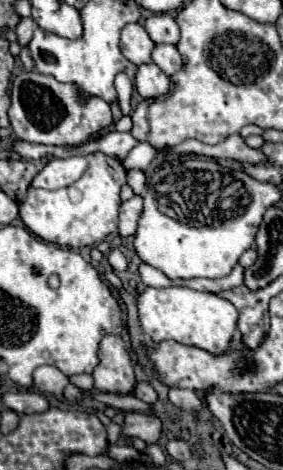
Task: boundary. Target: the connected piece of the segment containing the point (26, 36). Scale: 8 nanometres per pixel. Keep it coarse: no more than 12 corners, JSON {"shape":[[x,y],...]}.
{"shape":[[20,18],[16,36],[20,46],[32,40],[34,20]]}

